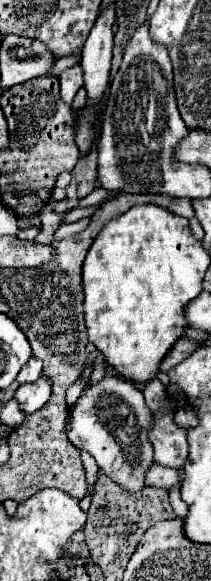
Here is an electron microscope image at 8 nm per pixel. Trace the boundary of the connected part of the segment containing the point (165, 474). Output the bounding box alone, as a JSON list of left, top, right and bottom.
[146,465,182,491]

